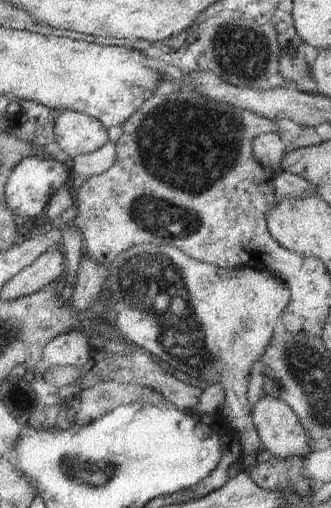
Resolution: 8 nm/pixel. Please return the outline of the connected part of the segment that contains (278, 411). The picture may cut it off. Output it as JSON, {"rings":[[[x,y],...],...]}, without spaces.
{"rings":[[[267,394],[253,413],[264,449],[281,460],[307,456],[310,435],[289,404]]]}

